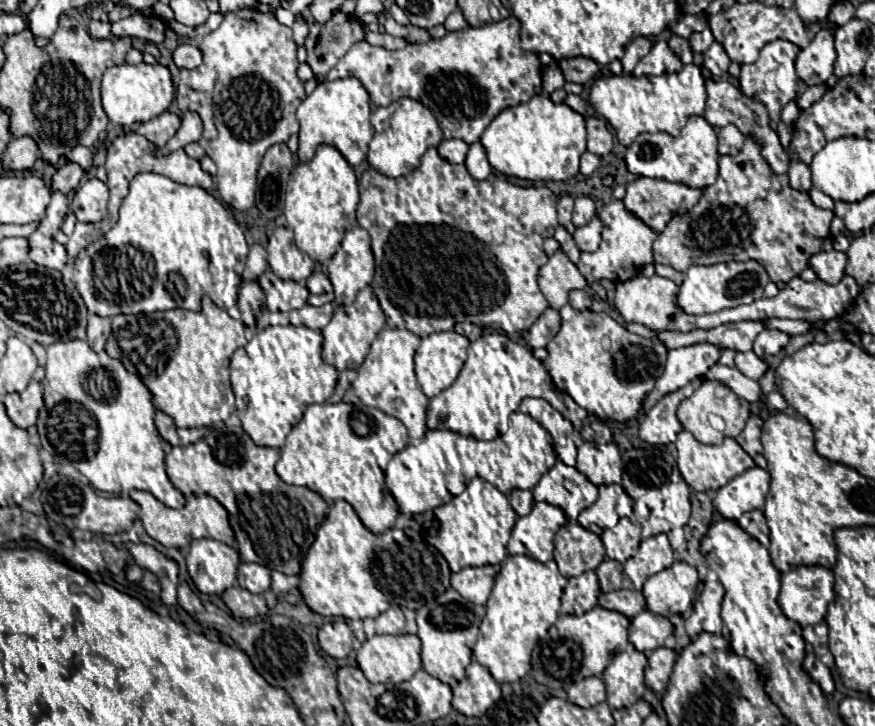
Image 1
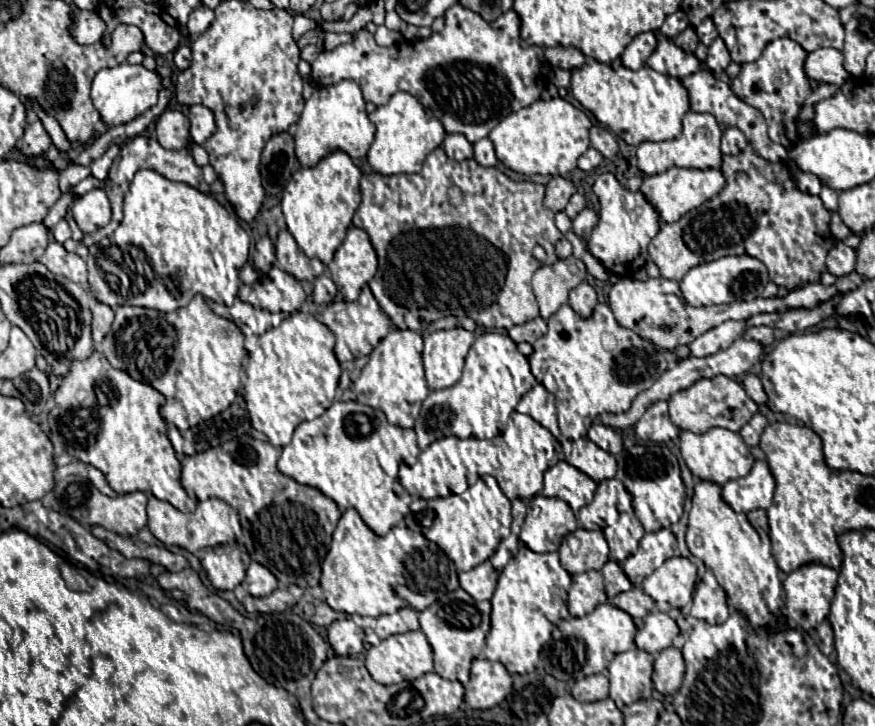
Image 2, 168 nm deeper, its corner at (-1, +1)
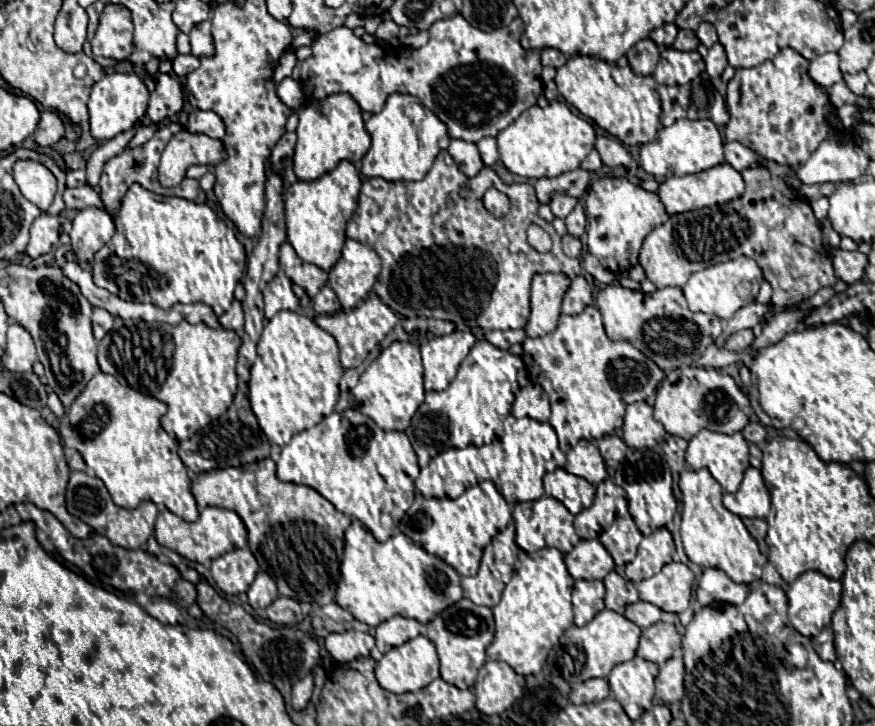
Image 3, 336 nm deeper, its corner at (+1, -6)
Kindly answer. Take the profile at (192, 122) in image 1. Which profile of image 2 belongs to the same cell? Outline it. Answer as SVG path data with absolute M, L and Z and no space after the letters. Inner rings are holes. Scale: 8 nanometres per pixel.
M193 105L189 109L189 121L191 121L191 141L197 145L205 143L217 131L213 111L207 109L205 105Z

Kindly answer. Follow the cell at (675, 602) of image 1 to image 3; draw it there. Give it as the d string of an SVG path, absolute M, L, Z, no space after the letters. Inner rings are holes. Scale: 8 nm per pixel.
M673 556L672 562L665 564L663 570L661 570L659 574L655 574L653 578L644 578L641 580L641 577L639 573L633 577L633 580L630 580L625 575L627 580L637 586L637 590L639 594L641 594L641 600L643 600L643 602L651 602L651 604L655 604L657 608L661 608L661 610L665 610L665 612L675 612L684 626L687 626L693 619L693 616L701 610L702 606L697 603L697 601L691 601L699 580L696 580L693 571L689 570L685 564L674 562Z

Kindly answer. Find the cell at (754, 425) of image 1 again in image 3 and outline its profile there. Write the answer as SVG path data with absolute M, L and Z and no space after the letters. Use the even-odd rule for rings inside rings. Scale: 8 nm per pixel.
M747 424L741 434L743 434L743 438L747 442L753 442L753 444L761 444L765 440L765 436L767 436L763 424Z

